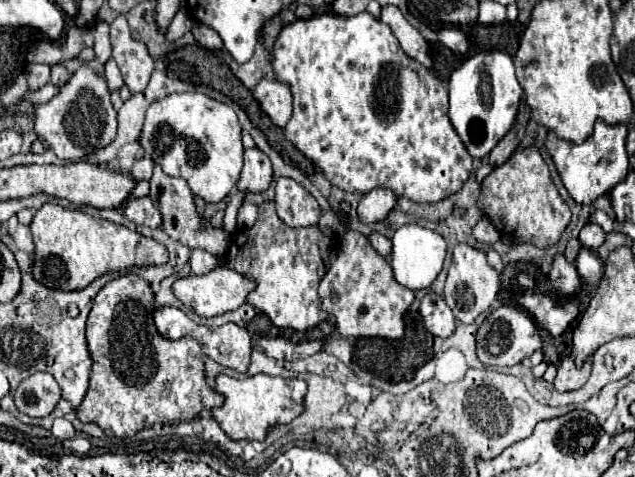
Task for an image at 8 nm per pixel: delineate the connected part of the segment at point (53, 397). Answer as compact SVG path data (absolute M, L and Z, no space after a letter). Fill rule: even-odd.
M35 372L15 390L15 406L27 416L49 416L61 400L61 388L49 372Z

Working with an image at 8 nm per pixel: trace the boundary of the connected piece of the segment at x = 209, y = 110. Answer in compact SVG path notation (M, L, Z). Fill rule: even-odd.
M169 94L155 100L147 108L139 144L167 176L183 178L205 202L221 202L241 178L243 144L237 114L205 94Z

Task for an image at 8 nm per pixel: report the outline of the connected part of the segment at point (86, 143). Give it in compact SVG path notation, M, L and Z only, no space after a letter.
M83 64L53 100L35 106L35 132L63 160L81 160L109 146L117 134L117 112L109 100L107 80Z

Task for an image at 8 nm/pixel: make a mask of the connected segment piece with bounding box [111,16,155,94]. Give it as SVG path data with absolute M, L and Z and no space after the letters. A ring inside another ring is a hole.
M117 16L111 22L111 48L113 60L117 62L129 90L133 94L143 92L154 71L155 62L147 52L147 46L133 40L125 16Z

